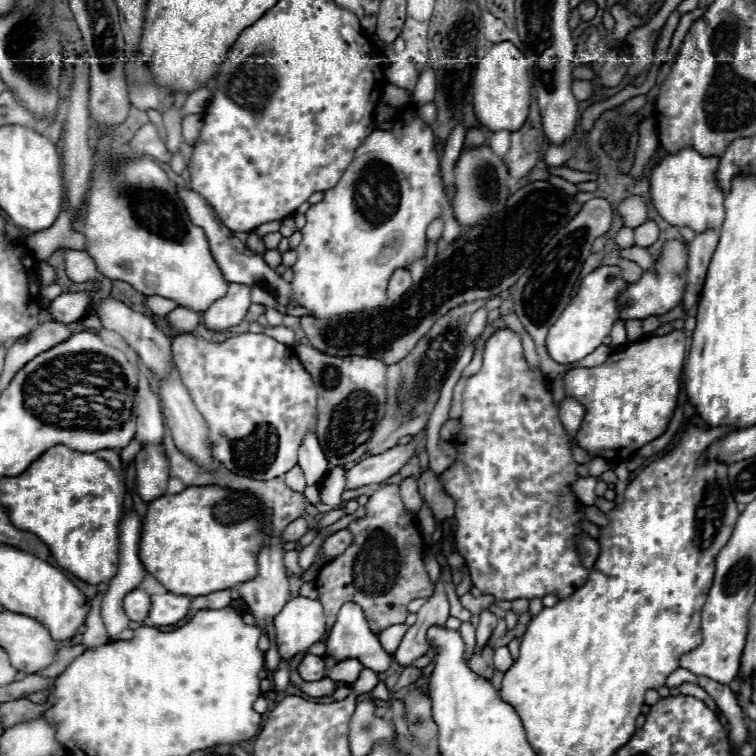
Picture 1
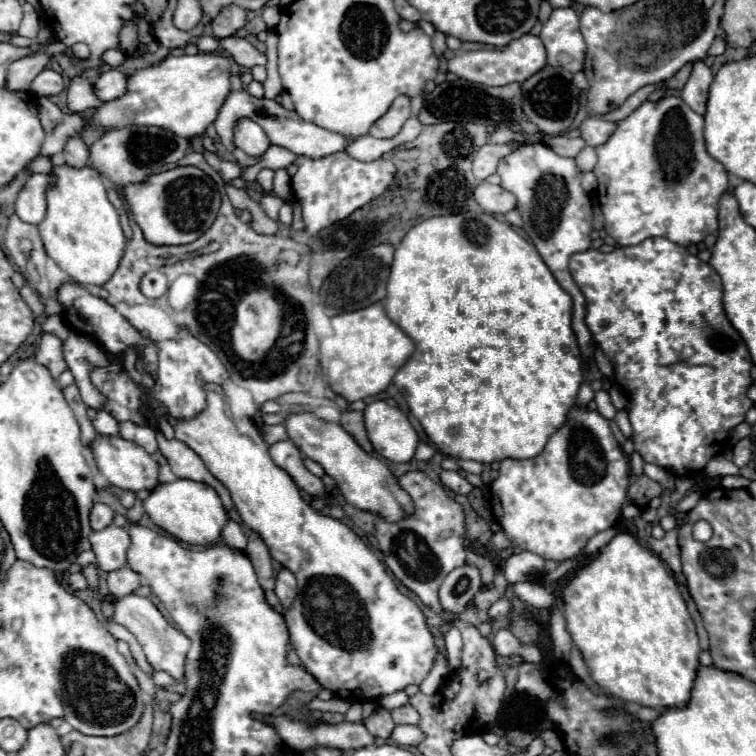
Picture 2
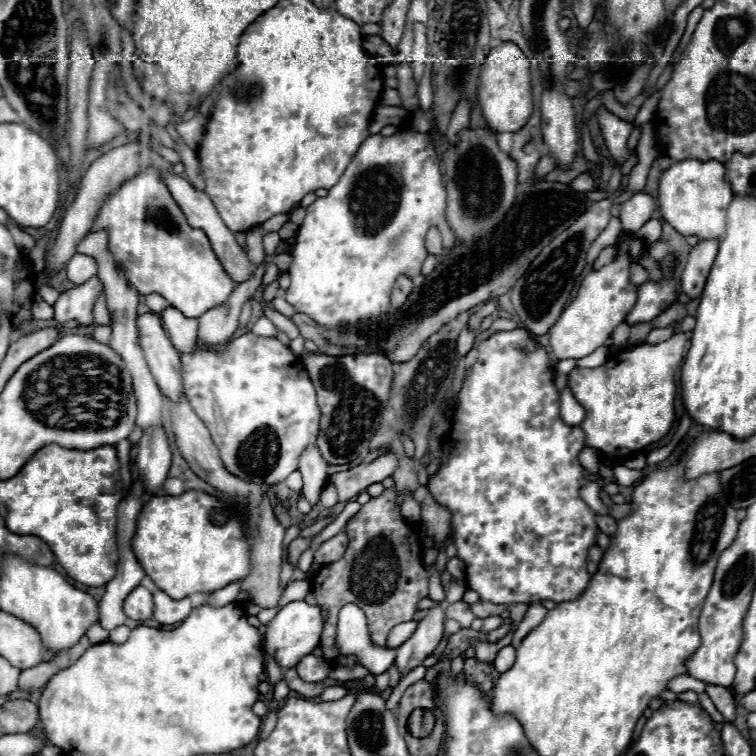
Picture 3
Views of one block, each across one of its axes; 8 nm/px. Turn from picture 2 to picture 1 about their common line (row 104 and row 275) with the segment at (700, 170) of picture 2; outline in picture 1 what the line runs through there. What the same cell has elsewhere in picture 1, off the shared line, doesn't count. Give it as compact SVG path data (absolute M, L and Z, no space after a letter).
M668 240L662 246L662 250L660 250L660 254L654 262L654 268L644 270L640 280L630 282L624 288L624 292L618 296L620 318L622 320L628 320L628 318L644 320L648 316L660 316L660 314L666 314L668 310L676 308L684 298L686 278L688 278L688 252L686 252L686 246L684 246L682 240Z

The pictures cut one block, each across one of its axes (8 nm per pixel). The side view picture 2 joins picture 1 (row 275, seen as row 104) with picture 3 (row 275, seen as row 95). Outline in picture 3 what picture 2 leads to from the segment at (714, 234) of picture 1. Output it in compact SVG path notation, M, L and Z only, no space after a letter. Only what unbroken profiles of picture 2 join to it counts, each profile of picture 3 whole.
M700 240L682 270L682 292L690 298L698 298L706 286L708 272L716 260L718 254L718 242L716 240Z

